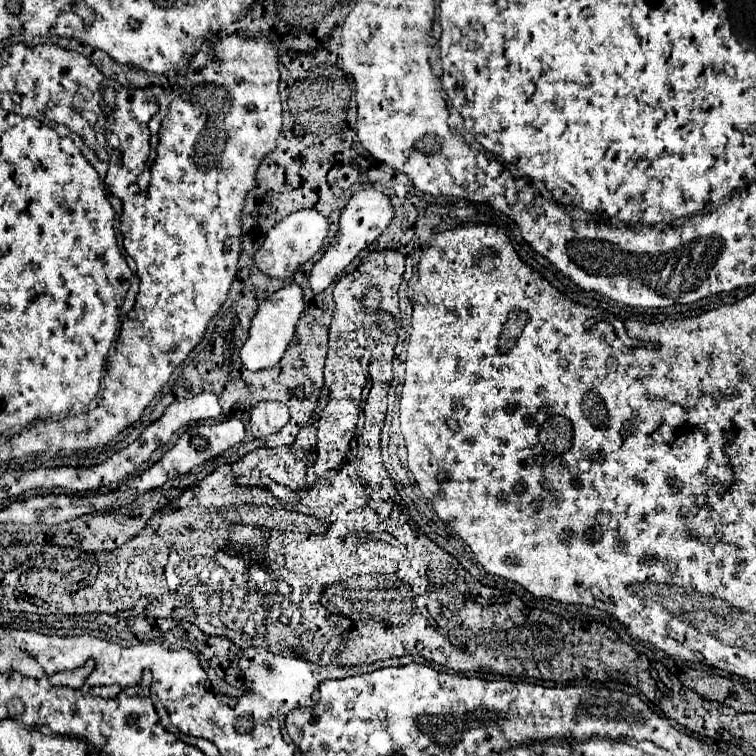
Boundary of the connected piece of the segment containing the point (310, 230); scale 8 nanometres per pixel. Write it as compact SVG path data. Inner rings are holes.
M299 210L289 214L285 220L281 220L277 226L271 228L271 232L265 238L263 248L255 254L257 268L273 278L291 278L301 264L311 260L323 246L323 240L327 238L329 222L325 216L321 216L317 210Z

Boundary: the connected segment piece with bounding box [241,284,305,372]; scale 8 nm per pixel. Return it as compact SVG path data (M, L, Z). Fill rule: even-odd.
M285 284L273 296L275 298L269 298L263 304L259 304L259 310L251 322L251 328L249 328L249 338L241 348L241 362L251 372L275 368L279 364L279 360L283 358L283 354L295 334L295 324L297 324L301 312L305 310L303 290L297 284Z

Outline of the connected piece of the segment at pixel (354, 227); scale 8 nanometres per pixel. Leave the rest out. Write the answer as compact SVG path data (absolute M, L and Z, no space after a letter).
M367 188L367 190L359 190L355 192L345 210L341 212L341 220L339 220L339 232L333 238L331 246L327 248L327 252L321 256L319 262L315 262L311 274L309 274L309 284L313 288L315 294L321 294L339 274L343 274L343 270L353 262L353 258L369 248L381 234L383 230L391 224L393 220L393 204L389 200L389 196L385 196L383 192L375 190L375 188Z

